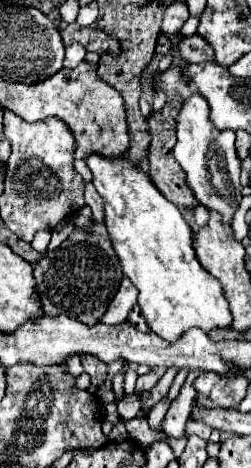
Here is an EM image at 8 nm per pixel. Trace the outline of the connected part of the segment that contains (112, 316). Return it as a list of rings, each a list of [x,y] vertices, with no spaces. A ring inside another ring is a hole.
[[[123,277],[121,287],[119,287],[115,299],[111,301],[107,313],[103,315],[103,321],[101,321],[101,323],[107,323],[107,325],[125,323],[129,311],[137,305],[137,295],[139,295],[139,291],[137,291],[135,285],[131,283],[131,279],[129,279],[129,277]]]

